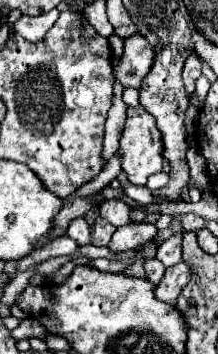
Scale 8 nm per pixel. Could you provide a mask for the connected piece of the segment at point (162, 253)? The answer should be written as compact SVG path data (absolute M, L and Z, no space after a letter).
M176 234L172 238L168 238L156 252L156 258L166 266L176 266L180 260L182 260L182 248L180 248L180 242L182 242L182 234Z

